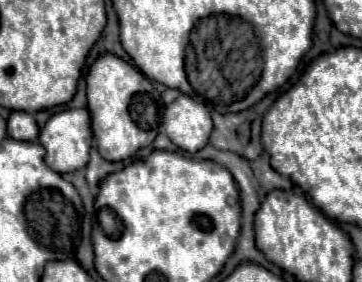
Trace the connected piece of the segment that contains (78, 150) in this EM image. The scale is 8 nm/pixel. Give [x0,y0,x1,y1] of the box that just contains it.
[38,109,92,173]

